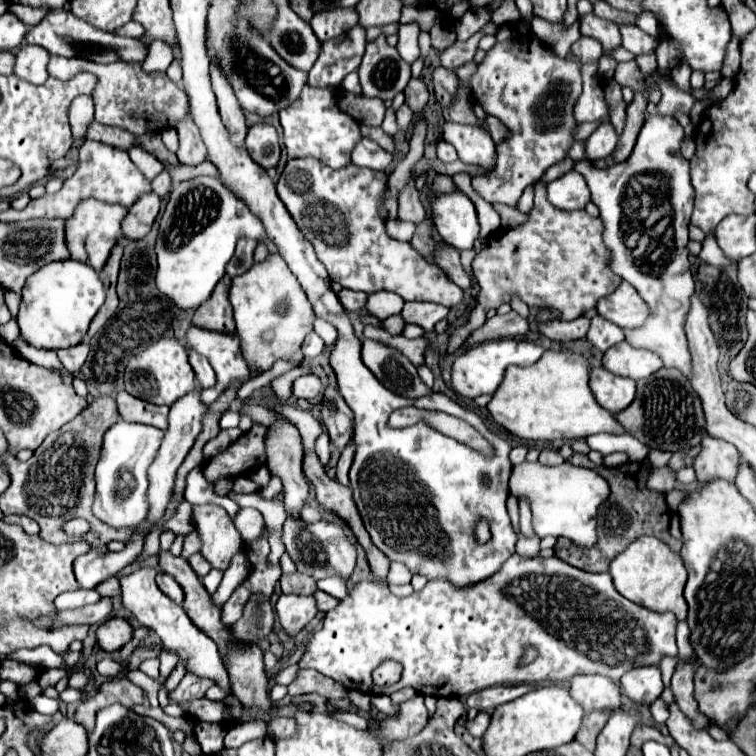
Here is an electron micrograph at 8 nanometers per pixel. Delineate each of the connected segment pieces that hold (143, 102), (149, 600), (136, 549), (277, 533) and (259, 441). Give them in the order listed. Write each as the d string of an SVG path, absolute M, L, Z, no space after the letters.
M51 55L51 63L49 63L51 77L67 81L81 71L89 71L99 77L97 89L93 93L97 123L117 125L139 137L149 131L159 133L167 129L167 125L175 127L181 119L187 117L187 111L189 111L187 93L177 83L173 83L165 73L145 73L141 69L141 63L117 61L109 65L99 65L87 59L63 59L63 57Z
M143 565L141 569L133 571L131 575L121 577L119 581L121 581L123 607L127 611L131 611L133 617L139 623L143 623L145 627L151 627L161 637L161 641L163 641L163 645L167 649L179 651L179 657L181 659L187 659L187 669L189 671L195 671L201 677L209 677L209 679L213 679L221 687L231 687L227 669L225 669L225 665L221 661L221 655L217 651L215 641L211 637L207 637L203 631L199 631L191 623L191 619L187 619L187 613L183 611L181 605L177 605L171 599L167 599L167 595L163 595L159 591L159 587L155 587L155 575L157 575L157 569L155 567Z
M135 529L131 539L119 553L91 549L89 553L79 555L73 563L77 583L83 589L95 589L95 585L105 581L107 577L113 577L127 565L135 563L143 553L143 543L145 543L145 529Z
M229 491L227 493L231 501L235 501L239 507L253 507L257 511L261 511L261 515L265 517L265 527L269 531L269 545L271 545L271 553L267 557L269 565L277 565L279 557L285 553L285 545L281 541L281 533L283 533L283 523L287 519L287 511L283 507L283 501L273 497L273 499L265 499L261 497L257 491L255 493L235 493Z
M253 425L253 429L245 435L241 435L225 453L219 453L217 457L205 461L203 475L207 481L215 483L221 477L239 477L249 475L253 471L253 465L265 465L265 433L267 429L263 425Z

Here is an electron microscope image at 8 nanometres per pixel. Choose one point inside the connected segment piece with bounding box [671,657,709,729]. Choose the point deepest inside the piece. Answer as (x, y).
(682, 683)

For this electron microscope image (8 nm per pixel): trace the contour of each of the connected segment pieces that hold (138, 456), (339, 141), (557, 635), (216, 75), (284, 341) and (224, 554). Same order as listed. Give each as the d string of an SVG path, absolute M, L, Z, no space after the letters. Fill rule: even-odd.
M119 421L105 435L101 457L97 463L95 479L97 493L93 501L93 515L115 529L133 529L147 515L147 467L153 463L159 445L163 439L163 431L151 425L137 425Z
M305 87L299 99L291 103L287 109L283 109L279 117L289 157L299 157L299 159L313 157L333 169L343 169L351 163L351 151L355 143L361 139L361 131L359 123L351 115L339 109L335 87L325 87L325 89Z
M517 553L507 559L507 563L497 571L497 575L493 575L491 579L485 579L483 583L477 583L475 587L465 587L463 591L457 591L457 587L451 587L451 583L447 583L445 579L433 579L433 581L427 581L427 585L417 591L417 593L411 593L409 597L395 597L387 583L385 581L361 581L353 587L353 591L349 593L347 599L343 599L339 603L337 609L329 611L325 615L325 621L323 621L323 627L307 641L305 645L305 653L303 657L299 659L299 667L301 669L315 669L319 671L321 675L325 677L331 677L333 681L341 683L345 689L357 689L357 691L363 691L363 693L393 693L397 689L403 689L403 687L413 687L415 691L421 691L423 695L433 695L433 697L457 697L457 699L465 699L467 695L475 693L475 691L481 691L481 689L487 689L487 687L493 687L493 685L519 685L519 683L541 683L541 681L553 681L553 683L569 683L575 675L605 675L613 681L619 681L623 673L627 673L629 669L635 669L635 667L645 667L645 665L655 665L661 661L663 655L669 655L669 657L675 657L677 655L677 645L675 645L675 627L677 627L677 617L671 615L671 613L655 613L655 611L649 611L641 605L635 605L631 603L629 599L625 599L621 593L617 593L617 589L613 587L613 581L611 581L611 575L609 573L587 573L587 571L579 571L577 567L571 567L569 563L563 563L561 559L557 557L549 557L549 559L541 559L541 557L535 557L535 559L525 559L525 557L519 557ZM527 647L533 647L537 651L537 657L535 661L527 663L527 665L521 665L521 657L525 653ZM387 659L393 659L397 663L403 665L403 673L401 673L401 679L391 685L389 689L383 689L383 687L377 687L371 679L371 673L377 665L381 665L383 661ZM449 685L449 689L441 689Z
M211 61L211 83L213 83L213 91L217 97L217 107L219 107L219 115L225 123L225 127L231 133L231 141L239 147L243 147L243 137L247 135L247 125L245 125L245 115L243 109L231 89L231 83L227 81L227 77L223 75L221 67L217 65L217 61Z
M269 255L265 261L255 263L247 273L233 277L229 301L235 311L237 333L241 337L241 353L253 377L269 371L279 359L291 361L295 365L303 363L301 343L313 329L315 313L311 311L307 295L303 295L299 281L295 275L291 275L281 255Z
M195 505L193 521L203 541L203 557L211 563L211 567L225 571L231 565L231 559L245 547L227 511L217 505Z

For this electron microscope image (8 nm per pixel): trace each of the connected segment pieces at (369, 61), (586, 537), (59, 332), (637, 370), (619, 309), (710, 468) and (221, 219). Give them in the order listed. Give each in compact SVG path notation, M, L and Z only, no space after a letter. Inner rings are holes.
M379 35L377 39L367 43L367 51L363 55L363 63L359 65L359 79L363 87L363 95L367 97L381 97L381 99L393 99L395 93L401 93L411 77L411 65L401 59L397 49L387 45L387 37Z
M525 461L513 467L509 493L527 499L533 513L533 529L539 537L565 537L583 549L597 545L597 509L609 497L609 485L599 473L571 463L547 467L539 461Z
M75 259L47 263L47 267L41 267L27 279L21 291L21 305L17 313L21 331L19 337L37 349L57 351L79 345L85 339L89 323L101 309L103 301L103 283L91 265Z
M621 341L605 351L603 367L615 375L639 381L659 371L663 367L663 361L653 351L635 349L629 343Z
M621 281L613 293L599 299L595 309L599 315L619 325L621 329L639 327L647 317L647 305L643 299L639 299L639 293L627 281Z
M703 431L701 451L693 461L693 469L697 473L699 483L705 483L707 479L715 477L735 481L735 467L739 467L739 463L741 455L731 443L715 439L707 431Z
M195 177L189 181L179 183L173 187L171 197L165 205L159 223L159 237L155 241L155 255L157 255L157 271L155 271L155 285L157 289L169 297L169 301L179 309L195 309L205 303L217 285L217 281L225 275L225 265L235 253L235 245L241 237L263 241L267 239L263 231L263 223L247 209L243 201L239 201L219 177Z

